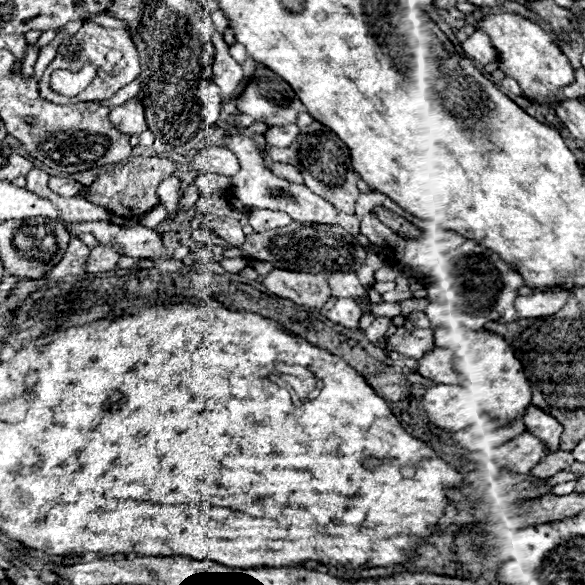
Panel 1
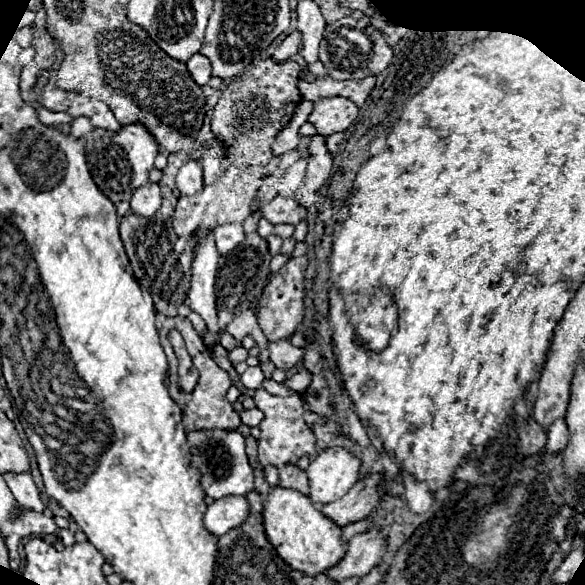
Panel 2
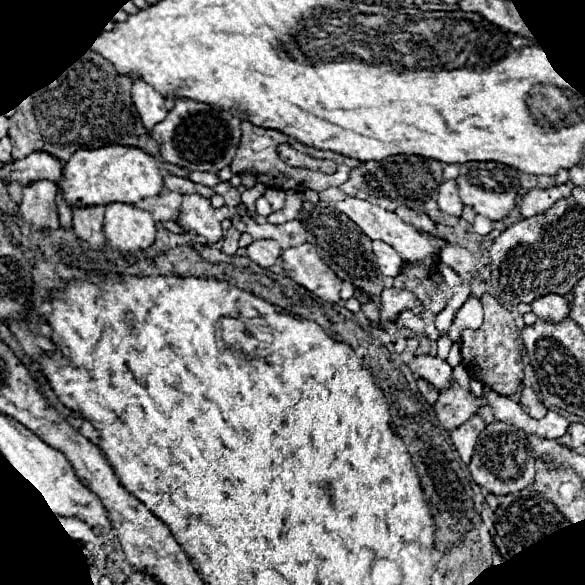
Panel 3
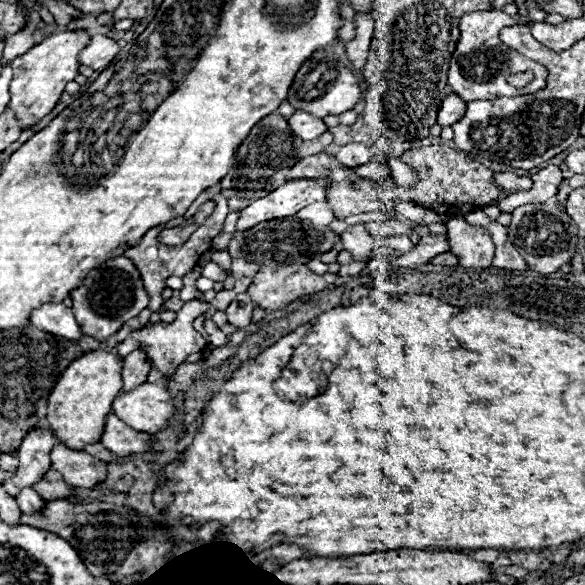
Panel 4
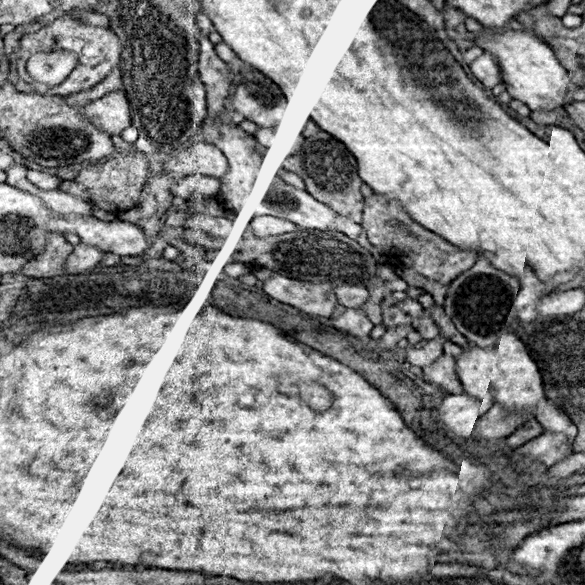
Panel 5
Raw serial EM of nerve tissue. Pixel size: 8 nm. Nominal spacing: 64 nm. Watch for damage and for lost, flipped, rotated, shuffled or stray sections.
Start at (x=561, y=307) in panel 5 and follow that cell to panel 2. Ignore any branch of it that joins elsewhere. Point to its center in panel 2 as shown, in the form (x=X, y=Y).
(x=220, y=518)

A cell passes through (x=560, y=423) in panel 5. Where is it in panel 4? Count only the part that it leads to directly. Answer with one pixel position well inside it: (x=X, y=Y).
(x=33, y=454)

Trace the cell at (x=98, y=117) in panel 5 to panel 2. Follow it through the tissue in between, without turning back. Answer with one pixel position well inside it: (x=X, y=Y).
(x=200, y=67)

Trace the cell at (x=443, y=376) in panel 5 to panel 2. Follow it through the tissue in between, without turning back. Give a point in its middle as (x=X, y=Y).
(x=291, y=476)

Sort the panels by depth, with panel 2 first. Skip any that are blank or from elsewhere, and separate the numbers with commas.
2, 4, 3, 1, 5

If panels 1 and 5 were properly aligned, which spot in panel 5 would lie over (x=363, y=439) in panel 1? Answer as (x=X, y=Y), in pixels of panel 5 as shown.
(x=375, y=451)

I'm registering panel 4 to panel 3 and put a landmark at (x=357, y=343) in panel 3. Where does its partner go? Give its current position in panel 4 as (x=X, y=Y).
(x=368, y=287)

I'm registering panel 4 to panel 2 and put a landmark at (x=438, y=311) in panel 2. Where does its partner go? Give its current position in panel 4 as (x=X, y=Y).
(x=340, y=433)

